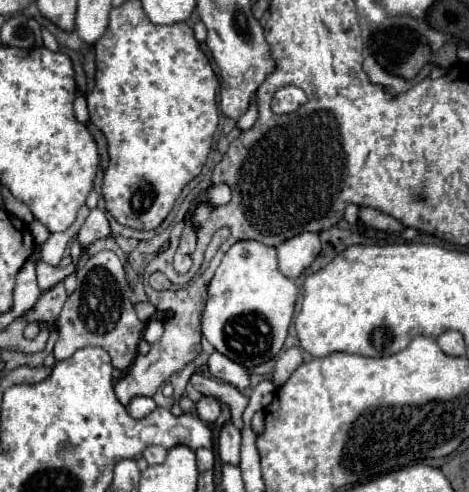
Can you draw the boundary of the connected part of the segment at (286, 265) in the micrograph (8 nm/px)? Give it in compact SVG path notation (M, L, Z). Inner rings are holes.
M300 233L288 241L284 241L278 251L278 263L282 275L288 279L298 279L318 257L322 245L318 233Z

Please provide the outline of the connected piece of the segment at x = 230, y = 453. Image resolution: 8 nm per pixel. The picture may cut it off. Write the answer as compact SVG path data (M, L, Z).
M224 423L218 435L218 455L222 463L240 463L240 431L232 423Z

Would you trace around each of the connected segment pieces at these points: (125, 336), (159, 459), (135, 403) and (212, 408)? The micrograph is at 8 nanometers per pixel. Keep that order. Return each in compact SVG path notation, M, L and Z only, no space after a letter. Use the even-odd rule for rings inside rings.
M102 251L90 257L76 271L78 287L68 297L58 317L58 341L54 345L56 361L72 357L82 347L102 347L110 353L112 365L120 371L128 369L138 353L138 343L144 331L144 323L136 317L134 305L124 297L128 283L124 279L124 267L112 251Z
M152 445L152 447L146 447L146 449L144 449L144 459L148 461L148 465L160 465L160 463L164 463L166 453L168 453L168 451L166 451L164 447Z
M134 397L130 403L128 403L128 413L134 417L134 419L142 419L146 417L148 413L152 413L156 409L156 403L152 397Z
M202 397L200 401L196 401L196 415L204 423L214 423L220 415L220 403L214 397Z

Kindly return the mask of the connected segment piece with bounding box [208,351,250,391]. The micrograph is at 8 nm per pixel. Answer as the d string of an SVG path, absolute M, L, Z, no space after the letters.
M214 351L214 353L210 355L210 359L208 359L208 369L210 369L210 373L212 373L216 379L234 385L234 387L240 389L240 391L244 391L244 389L250 387L250 375L248 375L246 367L240 367L240 363L230 361L226 355L222 355L222 353L218 353L218 351Z

